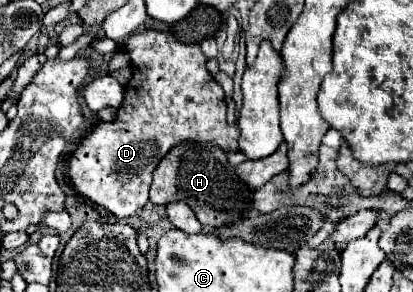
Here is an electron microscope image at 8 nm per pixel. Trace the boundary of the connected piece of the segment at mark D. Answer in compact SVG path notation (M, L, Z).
M143 30L133 34L125 44L125 52L131 56L133 78L125 88L123 106L117 110L117 118L109 124L99 124L69 158L69 176L77 192L91 202L107 208L117 218L129 218L137 214L149 200L151 174L163 156L183 142L215 142L225 152L239 152L239 128L225 122L225 92L219 82L205 68L205 54L199 44L183 44L169 32Z

